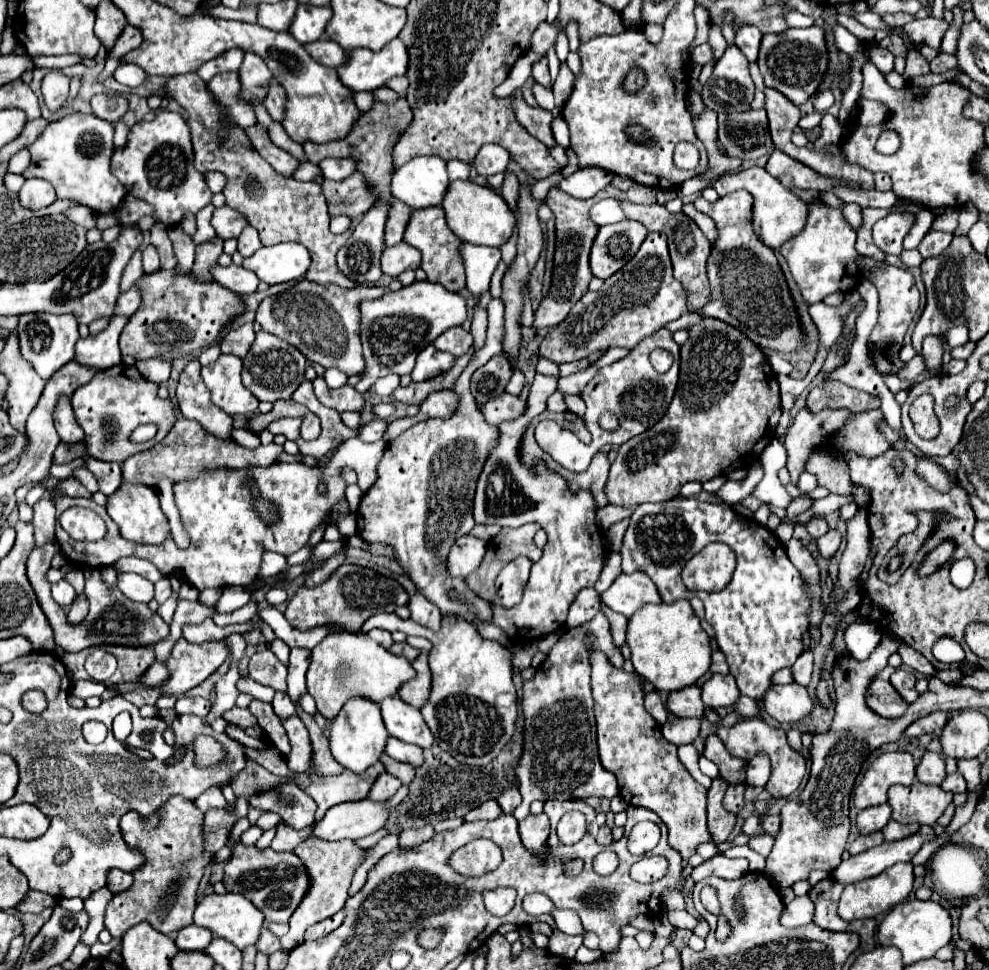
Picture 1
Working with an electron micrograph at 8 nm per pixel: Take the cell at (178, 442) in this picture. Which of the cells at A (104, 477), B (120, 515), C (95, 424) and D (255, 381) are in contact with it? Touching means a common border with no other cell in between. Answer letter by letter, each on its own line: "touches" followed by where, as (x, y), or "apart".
A: touches (121, 472)
B: touches (139, 484)
C: touches (154, 444)
D: apart

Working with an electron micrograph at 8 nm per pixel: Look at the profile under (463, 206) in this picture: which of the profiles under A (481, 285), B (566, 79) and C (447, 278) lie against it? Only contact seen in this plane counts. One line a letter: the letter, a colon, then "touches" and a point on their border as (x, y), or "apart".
A: touches (482, 244)
B: apart
C: touches (449, 227)

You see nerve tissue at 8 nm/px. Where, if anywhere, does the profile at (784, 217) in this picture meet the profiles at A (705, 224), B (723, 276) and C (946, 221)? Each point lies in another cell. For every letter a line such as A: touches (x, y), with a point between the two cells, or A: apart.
A: apart
B: touches (752, 215)
C: apart

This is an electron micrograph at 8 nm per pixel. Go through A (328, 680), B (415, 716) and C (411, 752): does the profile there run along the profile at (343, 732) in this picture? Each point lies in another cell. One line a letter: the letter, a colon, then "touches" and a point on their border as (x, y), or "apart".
A: touches (350, 700)
B: touches (383, 720)
C: touches (385, 745)

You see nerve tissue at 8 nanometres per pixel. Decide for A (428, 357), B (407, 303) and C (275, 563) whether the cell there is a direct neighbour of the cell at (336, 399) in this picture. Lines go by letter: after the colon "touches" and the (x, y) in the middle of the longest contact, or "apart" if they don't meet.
A: apart
B: touches (358, 390)
C: apart

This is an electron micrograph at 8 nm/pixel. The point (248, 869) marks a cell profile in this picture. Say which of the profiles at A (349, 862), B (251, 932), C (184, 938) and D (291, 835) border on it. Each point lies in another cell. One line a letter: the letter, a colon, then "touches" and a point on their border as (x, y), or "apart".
A: touches (310, 881)
B: touches (251, 902)
C: apart
D: touches (281, 851)

